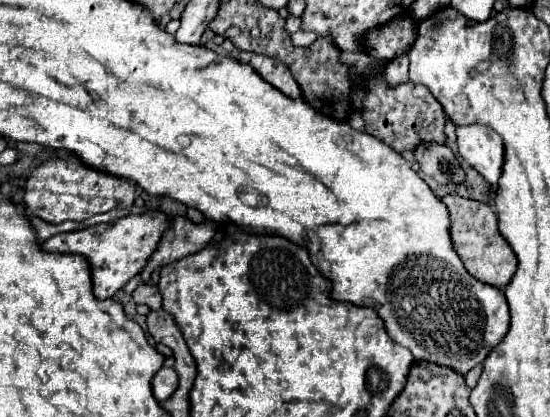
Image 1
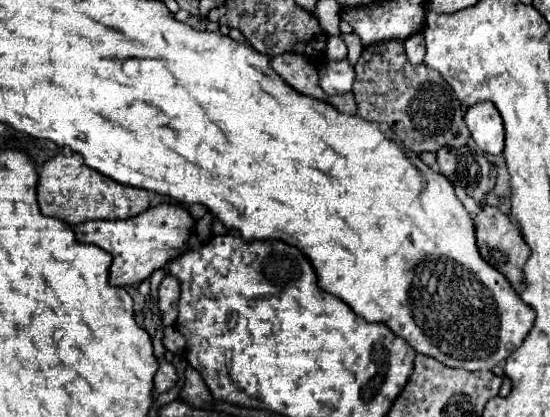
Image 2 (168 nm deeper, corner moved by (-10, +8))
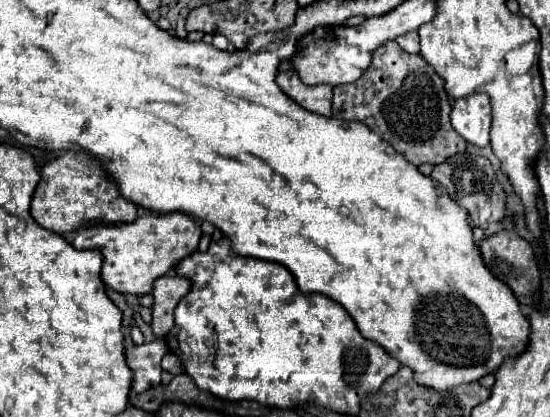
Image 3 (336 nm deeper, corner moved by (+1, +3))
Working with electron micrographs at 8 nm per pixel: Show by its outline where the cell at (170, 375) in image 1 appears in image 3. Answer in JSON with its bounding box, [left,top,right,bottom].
[127,338,167,392]

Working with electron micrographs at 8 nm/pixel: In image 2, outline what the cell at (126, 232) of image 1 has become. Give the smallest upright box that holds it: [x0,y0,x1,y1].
[74,203,196,287]

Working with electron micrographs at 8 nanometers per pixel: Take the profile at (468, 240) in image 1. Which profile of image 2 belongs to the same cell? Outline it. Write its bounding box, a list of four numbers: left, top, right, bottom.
[474,205,530,289]

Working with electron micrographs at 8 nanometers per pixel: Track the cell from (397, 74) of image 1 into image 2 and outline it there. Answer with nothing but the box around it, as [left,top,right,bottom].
[404,33,426,63]

